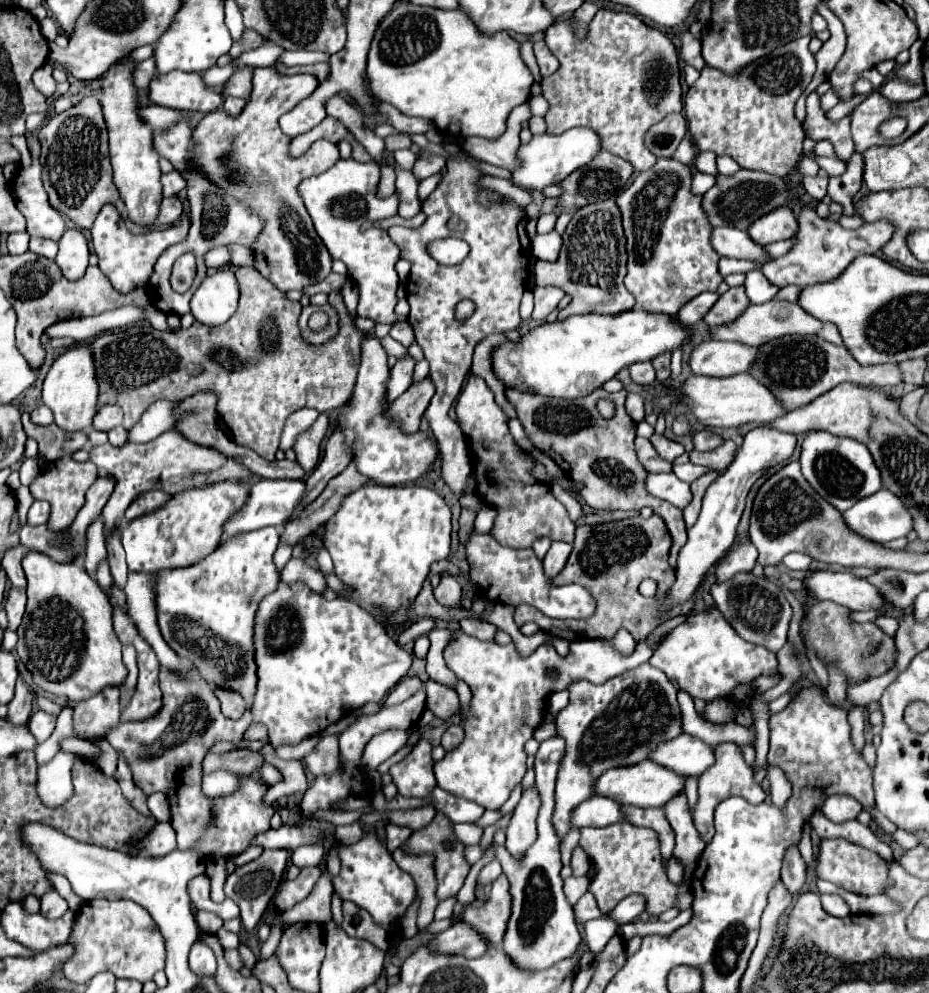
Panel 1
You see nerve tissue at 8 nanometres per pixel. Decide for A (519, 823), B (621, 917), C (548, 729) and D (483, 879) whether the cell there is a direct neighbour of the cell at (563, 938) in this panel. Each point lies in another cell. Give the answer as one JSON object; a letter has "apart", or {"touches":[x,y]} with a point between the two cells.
{"A":{"touches":[536,829]},"B":"apart","C":{"touches":[548,739]},"D":{"touches":[500,865]}}

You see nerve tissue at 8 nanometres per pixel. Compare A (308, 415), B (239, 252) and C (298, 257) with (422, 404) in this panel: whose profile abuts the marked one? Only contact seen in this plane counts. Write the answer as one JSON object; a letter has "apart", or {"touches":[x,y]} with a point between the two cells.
{"A":"apart","B":"apart","C":"apart"}

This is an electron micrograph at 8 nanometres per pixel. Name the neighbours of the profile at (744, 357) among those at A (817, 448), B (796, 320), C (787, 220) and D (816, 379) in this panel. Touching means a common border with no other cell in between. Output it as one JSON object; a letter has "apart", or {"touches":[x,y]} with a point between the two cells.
{"A":"apart","B":{"touches":[735,342]},"C":"apart","D":{"touches":[753,359]}}

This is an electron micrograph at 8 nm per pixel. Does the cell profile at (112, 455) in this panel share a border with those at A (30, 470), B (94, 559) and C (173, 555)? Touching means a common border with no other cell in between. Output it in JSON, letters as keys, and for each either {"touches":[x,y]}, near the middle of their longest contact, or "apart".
{"A":"apart","B":{"touches":[103,523]},"C":{"touches":[208,483]}}

